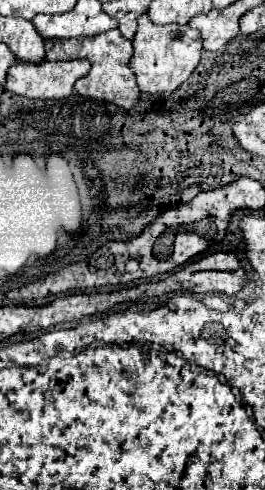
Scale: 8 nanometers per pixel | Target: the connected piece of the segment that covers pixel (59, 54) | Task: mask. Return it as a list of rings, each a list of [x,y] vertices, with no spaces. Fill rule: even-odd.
[[[108,30],[104,34],[98,34],[94,38],[72,38],[72,40],[46,40],[46,60],[76,60],[86,58],[90,60],[92,68],[90,74],[80,78],[74,84],[74,92],[84,98],[98,98],[106,102],[114,102],[116,106],[130,110],[138,98],[140,90],[134,78],[134,72],[128,68],[132,56],[132,42],[122,38],[118,30]]]

